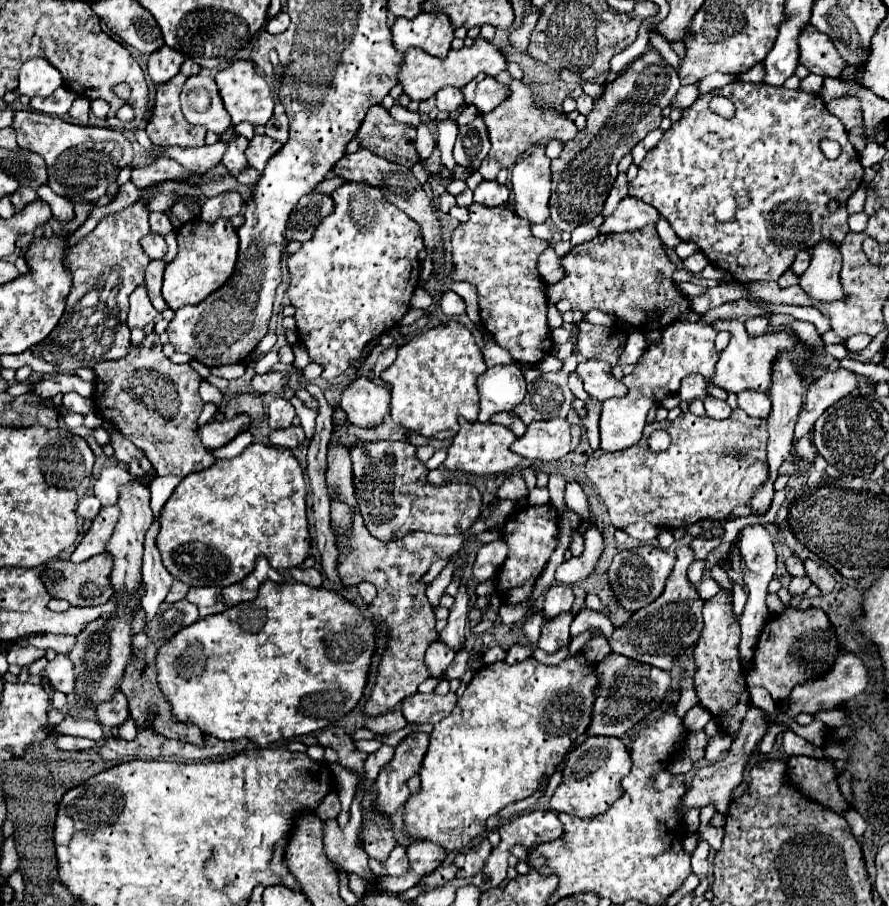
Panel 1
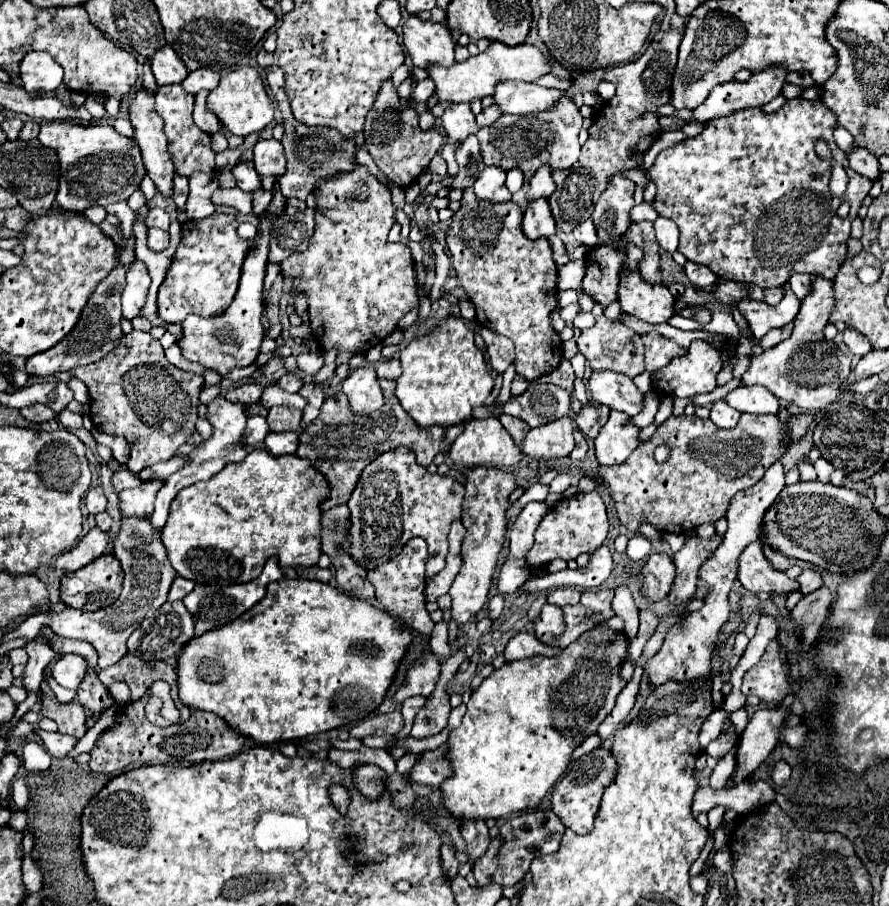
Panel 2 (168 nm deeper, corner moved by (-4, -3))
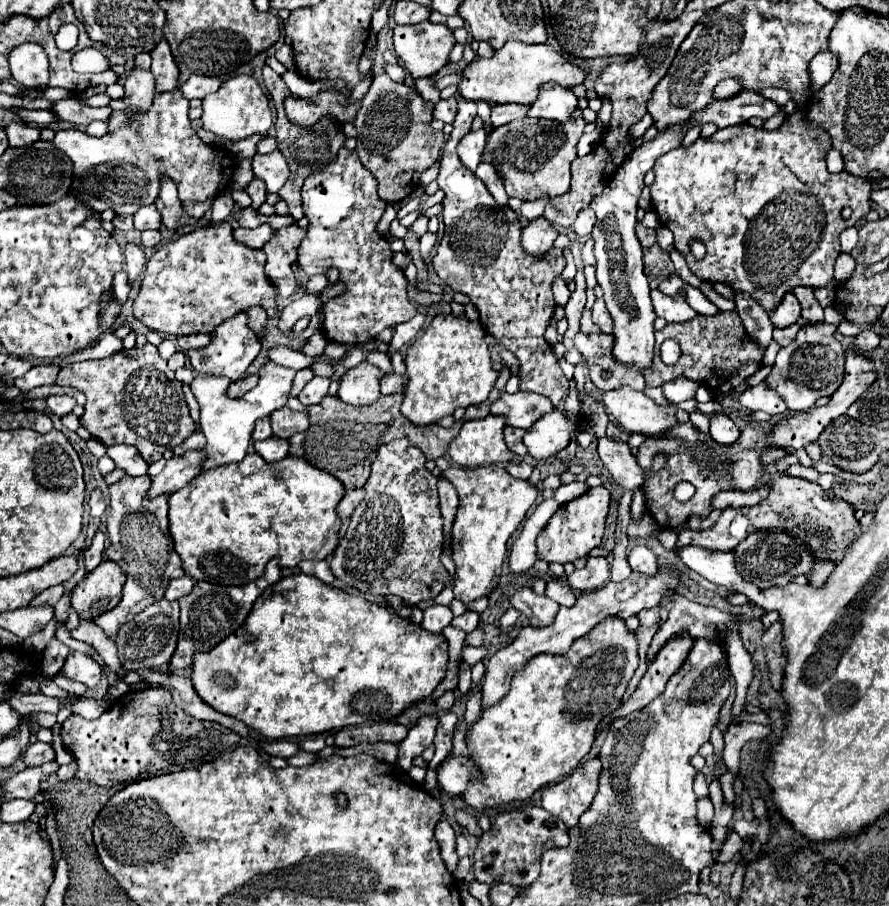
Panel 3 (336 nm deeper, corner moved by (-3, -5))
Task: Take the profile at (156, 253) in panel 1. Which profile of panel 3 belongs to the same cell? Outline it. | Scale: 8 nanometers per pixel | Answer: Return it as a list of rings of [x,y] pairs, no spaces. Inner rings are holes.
[[[145,230],[141,234],[141,240],[143,240],[145,248],[155,248],[161,244],[161,232],[159,230]]]

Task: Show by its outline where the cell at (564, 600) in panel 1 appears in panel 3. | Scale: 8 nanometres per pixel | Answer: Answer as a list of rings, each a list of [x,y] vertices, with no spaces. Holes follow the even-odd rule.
[[[561,580],[549,582],[547,584],[547,590],[545,590],[545,596],[549,596],[555,602],[559,602],[561,606],[571,606],[577,600],[575,594],[573,594],[573,590],[565,582],[561,582]]]

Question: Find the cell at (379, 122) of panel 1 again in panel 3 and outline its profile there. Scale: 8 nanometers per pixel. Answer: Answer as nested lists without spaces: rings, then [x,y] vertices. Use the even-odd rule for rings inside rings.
[[[375,74],[353,124],[357,130],[355,152],[361,164],[377,178],[379,196],[385,202],[397,204],[409,198],[417,190],[421,174],[437,162],[445,136],[431,128],[431,120],[433,104],[425,102],[417,90],[393,82],[387,74]]]

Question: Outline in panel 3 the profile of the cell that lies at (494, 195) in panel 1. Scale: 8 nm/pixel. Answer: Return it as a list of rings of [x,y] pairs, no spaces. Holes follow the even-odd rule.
[[[479,164],[479,168],[475,170],[475,176],[483,180],[483,184],[487,186],[487,190],[491,192],[491,196],[495,198],[497,204],[501,204],[501,206],[507,204],[509,196],[507,196],[505,188],[503,188],[503,182],[501,182],[501,178],[499,178],[499,174],[495,172],[493,166],[489,166],[489,164]]]

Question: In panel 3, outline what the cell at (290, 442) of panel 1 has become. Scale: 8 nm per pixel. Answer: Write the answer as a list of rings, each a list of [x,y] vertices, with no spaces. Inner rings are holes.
[[[271,436],[267,440],[255,442],[255,450],[265,462],[279,462],[285,456],[289,456],[289,440],[283,440],[279,436]]]

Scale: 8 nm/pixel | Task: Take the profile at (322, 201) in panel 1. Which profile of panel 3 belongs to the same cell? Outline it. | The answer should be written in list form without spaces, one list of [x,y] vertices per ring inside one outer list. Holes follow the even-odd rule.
[[[295,222],[291,226],[275,230],[273,238],[263,246],[263,252],[267,254],[265,274],[269,276],[281,298],[289,298],[297,288],[291,266],[297,260],[297,248],[303,242],[305,234],[307,230]]]

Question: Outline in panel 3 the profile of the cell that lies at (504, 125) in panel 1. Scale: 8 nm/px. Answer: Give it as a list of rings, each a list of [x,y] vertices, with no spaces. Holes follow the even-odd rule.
[[[577,108],[567,122],[521,118],[505,126],[493,128],[487,136],[483,150],[483,162],[497,162],[497,170],[503,178],[505,190],[511,198],[535,200],[541,196],[559,196],[569,190],[569,166],[577,158],[577,140],[583,134],[585,120]]]

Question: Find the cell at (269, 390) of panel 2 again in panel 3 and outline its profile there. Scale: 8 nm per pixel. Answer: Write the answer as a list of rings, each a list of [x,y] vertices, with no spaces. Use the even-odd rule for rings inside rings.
[[[267,362],[259,370],[259,384],[239,400],[231,400],[227,396],[227,380],[225,378],[209,378],[207,376],[207,378],[197,378],[193,382],[191,390],[193,390],[193,394],[201,406],[199,426],[207,438],[207,444],[203,446],[203,452],[207,458],[201,464],[201,474],[211,470],[211,468],[223,466],[223,464],[241,462],[245,458],[247,446],[251,442],[251,432],[253,432],[255,420],[269,416],[273,410],[279,410],[287,404],[293,376],[295,376],[295,370]]]

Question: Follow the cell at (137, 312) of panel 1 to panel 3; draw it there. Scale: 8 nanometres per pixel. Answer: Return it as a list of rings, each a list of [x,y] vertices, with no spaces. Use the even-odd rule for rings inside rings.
[[[127,244],[125,246],[125,258],[127,258],[127,276],[129,276],[129,286],[133,286],[139,278],[139,274],[147,266],[147,256],[141,246],[137,244]]]

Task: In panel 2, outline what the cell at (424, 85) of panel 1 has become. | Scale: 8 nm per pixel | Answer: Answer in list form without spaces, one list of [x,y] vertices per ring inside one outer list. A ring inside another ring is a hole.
[[[492,42],[484,52],[480,52],[478,56],[470,56],[466,62],[456,62],[450,68],[432,66],[428,68],[428,72],[430,72],[430,78],[436,82],[438,100],[440,102],[448,100],[452,104],[458,104],[458,102],[474,102],[486,96],[494,96],[494,88],[500,82],[508,82],[508,80],[536,82],[540,76],[550,72],[550,62],[532,44],[506,46],[502,42]]]

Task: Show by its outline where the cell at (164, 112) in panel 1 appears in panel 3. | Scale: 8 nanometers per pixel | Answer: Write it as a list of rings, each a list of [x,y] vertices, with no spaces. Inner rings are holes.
[[[175,88],[171,92],[157,94],[151,110],[143,116],[135,116],[133,120],[127,118],[122,111],[114,111],[108,122],[109,134],[107,136],[95,138],[81,130],[59,130],[55,134],[53,144],[55,144],[55,148],[65,152],[73,162],[75,178],[71,184],[71,192],[83,204],[91,206],[91,210],[103,212],[103,210],[111,208],[115,214],[135,214],[141,206],[153,204],[157,198],[157,192],[159,192],[161,174],[167,174],[175,180],[177,190],[179,190],[179,200],[183,200],[183,202],[185,200],[203,202],[203,200],[207,200],[209,194],[219,194],[221,182],[231,180],[235,158],[227,150],[223,152],[217,146],[215,148],[207,146],[191,128],[191,120],[187,116],[187,112],[189,112],[189,100],[181,94],[179,88]]]

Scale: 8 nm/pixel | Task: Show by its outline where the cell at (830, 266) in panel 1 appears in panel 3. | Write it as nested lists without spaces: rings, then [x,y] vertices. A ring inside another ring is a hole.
[[[823,322],[801,326],[795,342],[779,350],[765,384],[779,392],[779,396],[787,404],[787,410],[803,412],[815,408],[815,402],[821,396],[831,396],[841,386],[843,376],[845,376],[845,348],[835,338],[835,326]]]

